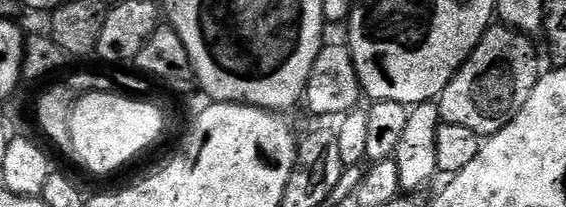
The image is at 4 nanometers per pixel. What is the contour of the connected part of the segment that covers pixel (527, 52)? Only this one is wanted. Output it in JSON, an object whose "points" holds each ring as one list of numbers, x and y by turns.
{"points":[[490,26,477,48,469,54,469,60,457,70,457,74,439,96,442,120,451,125,464,125,482,137,499,133,499,129,506,127,519,113,519,109,527,105,527,97,531,97,531,89,535,89,537,84,539,70,537,71,537,51,533,48,533,42,530,36,511,27]]}

